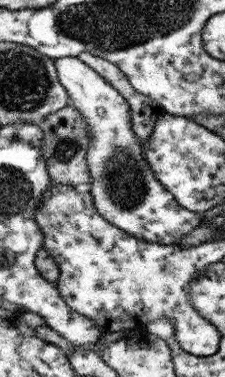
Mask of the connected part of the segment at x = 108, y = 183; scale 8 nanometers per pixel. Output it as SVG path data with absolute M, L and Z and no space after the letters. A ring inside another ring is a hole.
M64 57L56 61L57 78L68 93L70 105L75 106L86 118L91 130L91 145L88 152L88 165L91 177L91 189L97 210L106 220L120 227L133 237L153 243L167 245L180 244L205 219L205 215L186 210L174 195L157 181L152 167L145 159L144 142L134 134L130 120L130 107L126 99L114 87L110 86L101 74L88 66L78 57Z

